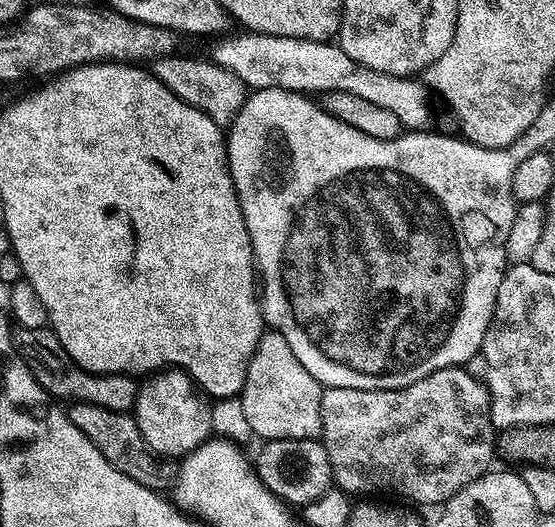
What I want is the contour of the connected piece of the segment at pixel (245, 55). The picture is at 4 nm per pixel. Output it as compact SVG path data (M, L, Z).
M251 31L241 32L241 37L230 37L217 47L213 60L226 71L234 71L238 79L248 86L249 90L257 89L285 89L291 93L305 95L323 95L330 91L347 91L350 95L375 103L378 107L387 109L398 115L401 126L408 131L424 131L429 128L428 120L432 117L432 109L428 106L430 98L429 86L416 77L399 77L386 75L386 71L374 71L370 67L362 67L362 63L354 63L346 51L340 49L339 44L332 41L311 41L310 39L294 39L293 37L279 37Z

